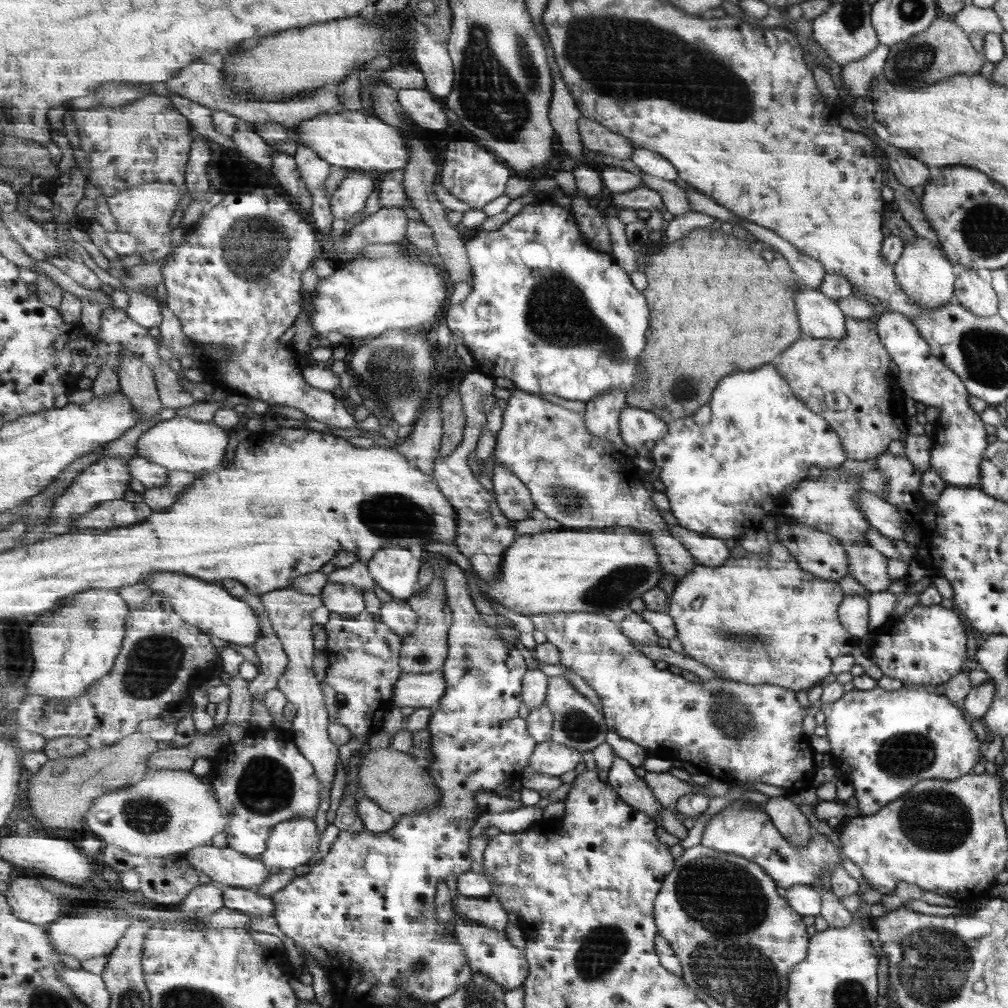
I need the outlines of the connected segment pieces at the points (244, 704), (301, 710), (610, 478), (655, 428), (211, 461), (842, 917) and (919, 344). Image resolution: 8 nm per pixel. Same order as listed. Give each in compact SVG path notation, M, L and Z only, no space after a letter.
M222 671L220 679L231 689L230 713L227 718L227 723L223 726L227 726L227 724L241 724L241 722L249 722L249 719L251 718L251 710L253 710L253 697L251 697L250 692L250 682L245 680L245 678L241 678L239 674L231 676L231 674L227 674L227 671Z
M293 586L280 591L268 592L260 597L266 617L272 622L273 628L282 640L290 658L289 666L278 682L278 689L286 694L289 703L297 705L298 713L292 723L292 732L301 753L317 770L316 775L321 783L321 809L326 811L331 808L331 788L337 778L340 746L330 740L328 728L331 720L322 689L322 681L317 680L317 676L313 672L313 660L315 660L313 613L323 605L323 599L320 596L302 593Z
M496 378L495 386L511 391L509 404L503 409L503 426L497 432L494 462L512 470L532 492L536 508L547 517L560 523L560 528L573 531L595 531L614 527L635 529L653 541L659 557L658 563L664 576L672 576L677 584L698 565L696 556L669 532L665 518L655 505L652 492L643 486L643 472L635 466L633 457L625 454L605 437L595 436L586 423L586 416L553 404L532 393L517 389L506 378Z
M627 405L621 413L620 429L622 440L643 456L645 442L662 439L668 433L669 426L652 412Z
M176 415L158 422L141 434L136 443L135 456L146 458L169 470L183 470L196 474L203 470L212 472L225 464L225 452L229 446L231 433L232 431L221 428L221 425L214 422L206 423L193 417Z
M817 877L810 886L820 896L819 916L824 918L826 926L837 929L847 928L852 922L853 915L841 905L838 896L830 890L823 889L821 877Z
M882 311L875 325L882 344L898 366L897 384L901 392L925 407L939 408L939 416L934 422L935 435L929 449L929 469L946 486L981 489L980 463L988 444L979 414L975 414L967 404L968 390L963 382L931 352L929 344L907 316L899 312Z

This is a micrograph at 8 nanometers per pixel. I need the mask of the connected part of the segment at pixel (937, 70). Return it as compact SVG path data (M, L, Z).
M941 16L932 20L925 31L917 32L908 41L889 47L880 75L893 86L900 86L904 90L916 90L940 82L947 76L957 74L973 76L980 70L984 61L984 56L973 49L963 29L950 21L947 16Z

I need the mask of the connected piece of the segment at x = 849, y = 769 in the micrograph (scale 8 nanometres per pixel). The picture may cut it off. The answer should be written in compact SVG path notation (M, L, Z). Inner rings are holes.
M920 684L902 686L893 691L885 691L878 686L861 691L852 689L845 691L835 702L820 705L819 710L825 716L825 737L829 742L832 766L851 784L862 816L878 814L885 804L899 799L921 780L953 780L970 773L979 762L979 742L963 714L944 694L929 694L925 687Z

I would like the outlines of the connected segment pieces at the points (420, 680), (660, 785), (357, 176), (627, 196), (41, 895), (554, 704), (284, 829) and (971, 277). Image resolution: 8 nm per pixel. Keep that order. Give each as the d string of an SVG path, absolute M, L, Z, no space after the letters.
M443 670L427 674L402 674L395 686L392 702L399 708L411 706L414 709L435 709L445 696L446 684Z
M648 772L644 776L645 782L649 784L657 802L664 809L669 808L671 804L676 805L683 796L693 794L693 789L689 781L679 780L673 774L665 772Z
M354 171L343 179L330 201L335 218L351 220L367 206L367 200L375 192L375 178Z
M643 186L630 190L629 192L617 192L613 196L613 204L620 209L631 208L631 210L648 210L652 212L663 212L667 215L664 196L649 188Z
M15 878L8 884L6 897L17 918L39 925L47 931L52 922L64 916L64 899L43 889L35 879L37 878Z
M556 675L550 678L546 703L554 714L552 740L564 744L568 748L575 748L581 752L592 751L607 742L607 732L610 726L607 725L604 713L597 710L597 706L573 688L571 682L565 676Z
M298 816L273 827L267 850L260 858L267 869L294 870L311 864L313 855L319 850L320 835L313 819Z
M964 269L957 272L954 300L977 318L997 314L999 301L995 290L990 284L983 282L974 270Z

